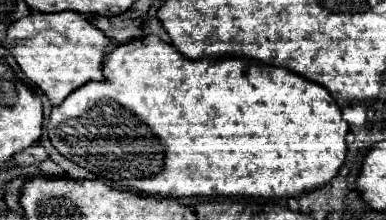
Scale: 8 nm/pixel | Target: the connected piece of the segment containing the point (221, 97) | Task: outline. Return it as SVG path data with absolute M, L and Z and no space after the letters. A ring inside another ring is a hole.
M149 34L148 36L144 36L144 38L140 38L140 40L130 40L130 42L126 42L126 44L120 44L116 50L112 50L112 52L106 56L106 60L104 60L104 76L106 76L104 82L88 82L88 84L80 86L78 90L74 90L60 106L54 106L54 108L52 108L52 114L50 114L50 120L48 120L48 136L50 136L52 146L54 146L62 156L66 156L66 158L72 160L74 164L78 164L78 166L90 170L90 172L96 174L98 178L110 180L110 182L112 182L114 186L118 186L120 190L134 190L134 192L140 192L140 194L162 196L162 198L174 198L174 200L190 198L190 196L206 198L206 200L222 200L222 198L288 200L288 198L298 198L298 196L302 196L304 192L310 192L310 190L316 190L316 188L328 184L328 182L340 172L340 168L342 168L342 164L344 164L344 160L346 160L346 140L344 140L344 136L348 134L350 126L348 126L348 122L342 118L342 110L338 108L338 104L334 102L334 98L330 96L330 92L328 92L324 86L318 86L316 82L310 82L310 80L302 78L300 74L294 74L294 72L290 72L290 70L286 70L286 68L270 66L270 64L264 64L264 62L260 62L260 60L252 60L252 58L218 58L218 60L216 60L216 58L202 58L202 60L188 60L188 58L184 58L182 54L178 54L176 48L174 48L172 44L163 41L156 35Z

